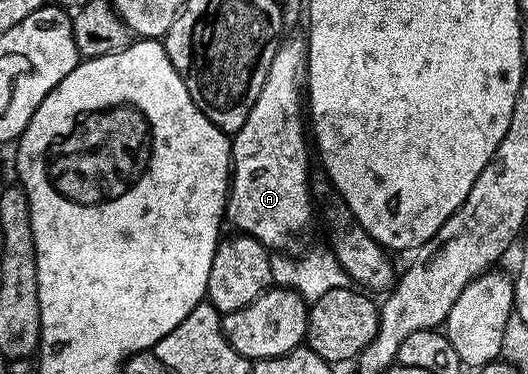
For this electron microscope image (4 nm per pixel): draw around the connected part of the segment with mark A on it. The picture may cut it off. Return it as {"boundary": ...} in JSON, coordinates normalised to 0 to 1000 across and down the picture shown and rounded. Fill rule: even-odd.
{"boundary":[[[542,91],[525,123],[513,184],[506,184],[498,238],[491,238],[491,259],[483,259],[483,281],[475,281],[468,324],[460,324],[460,345],[453,345],[438,372],[438,487],[426,548],[426,586],[432,604],[436,596],[443,607],[443,620],[489,639],[508,666],[545,663],[540,658],[561,628],[574,626],[593,586],[597,524],[589,508],[589,465],[585,468],[589,393],[581,380],[581,329],[574,316],[574,195],[583,187],[583,102],[576,91]]]}

